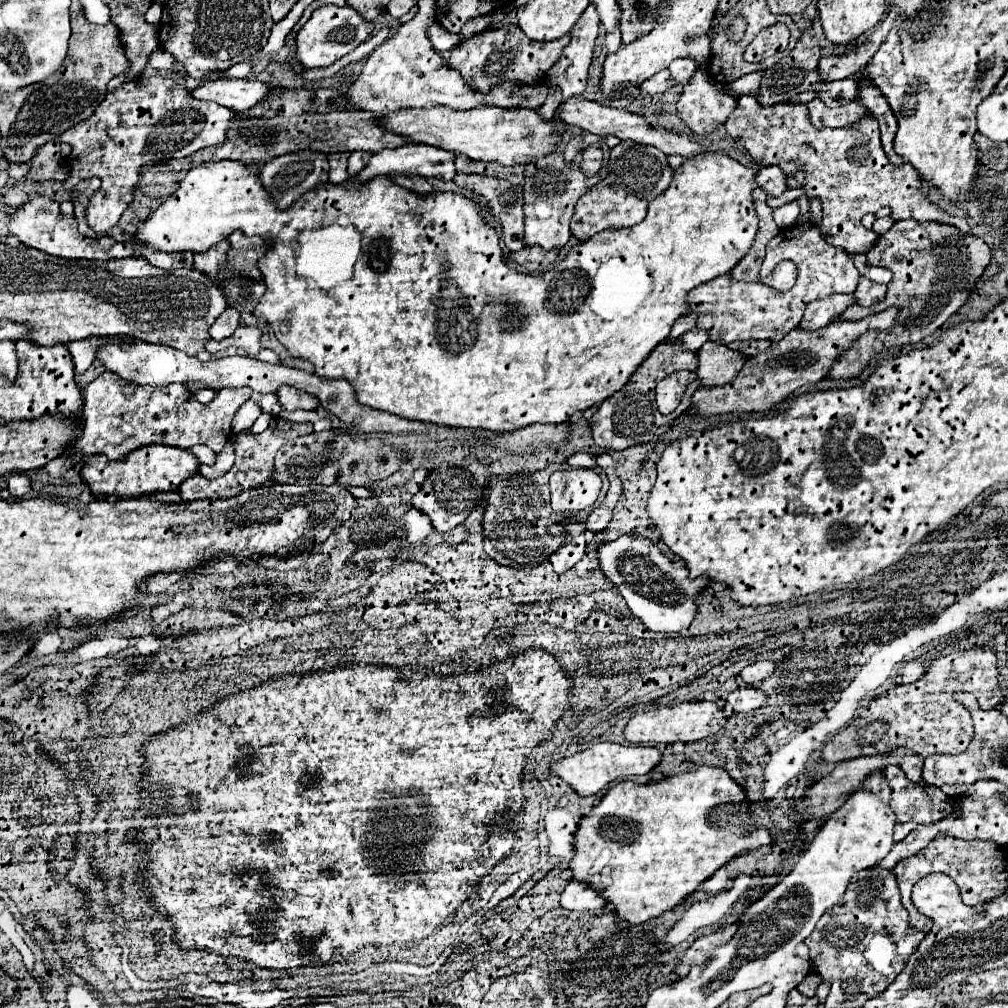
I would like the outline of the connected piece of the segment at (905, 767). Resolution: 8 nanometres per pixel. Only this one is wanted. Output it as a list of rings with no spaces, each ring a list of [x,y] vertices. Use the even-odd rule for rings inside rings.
[[[904,756],[898,764],[902,768],[902,772],[906,774],[906,778],[910,782],[920,782],[922,780],[922,766],[924,766],[924,758],[922,756]]]

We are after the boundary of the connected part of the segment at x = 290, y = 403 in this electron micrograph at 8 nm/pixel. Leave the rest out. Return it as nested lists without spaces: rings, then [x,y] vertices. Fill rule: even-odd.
[[[282,386],[278,388],[278,400],[282,404],[284,410],[316,410],[318,408],[318,400],[316,396],[308,394],[308,392],[300,392],[298,388],[292,388],[292,386]]]

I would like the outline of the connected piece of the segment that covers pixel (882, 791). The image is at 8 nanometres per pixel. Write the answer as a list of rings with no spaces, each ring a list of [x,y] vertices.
[[[874,770],[874,772],[868,776],[866,784],[868,784],[876,794],[880,794],[882,798],[890,794],[890,786],[888,786],[888,782],[886,782],[886,778],[884,778],[882,770]]]

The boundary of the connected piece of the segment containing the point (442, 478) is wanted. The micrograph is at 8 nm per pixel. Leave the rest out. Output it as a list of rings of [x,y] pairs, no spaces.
[[[444,462],[438,468],[430,470],[424,484],[414,494],[414,508],[424,512],[426,516],[430,516],[430,520],[438,532],[448,532],[454,526],[462,524],[470,516],[470,512],[482,504],[482,500],[484,500],[484,490],[476,482],[476,478],[468,470],[458,468],[458,466],[448,466]]]

